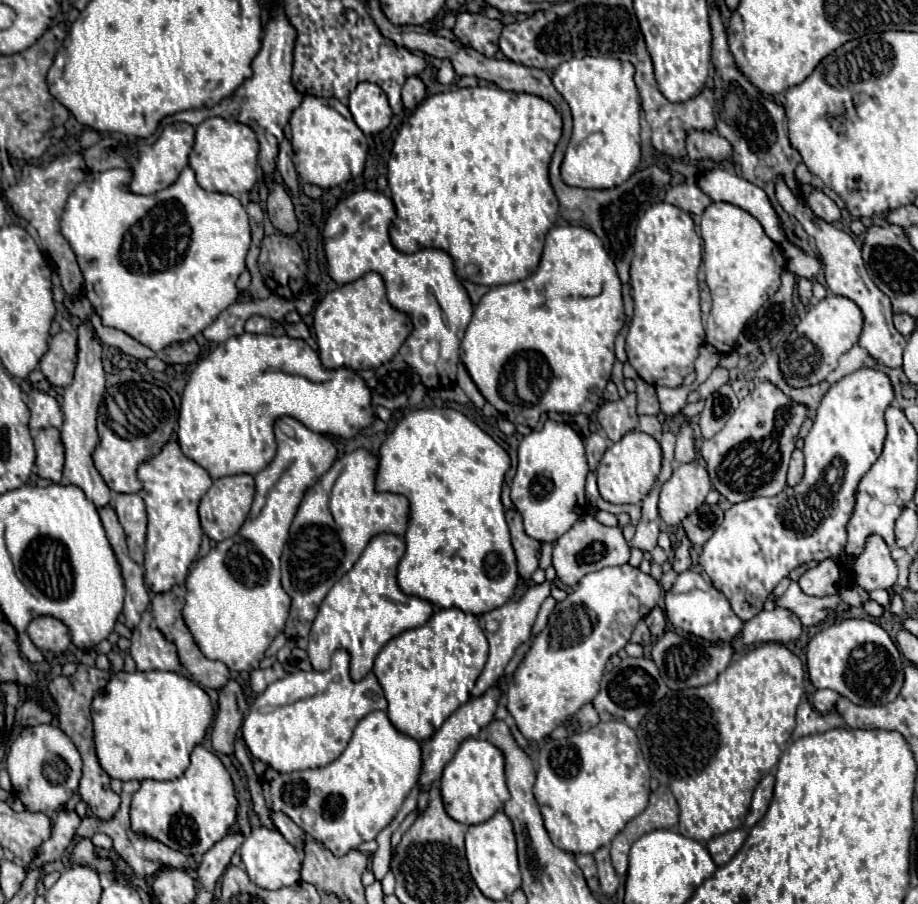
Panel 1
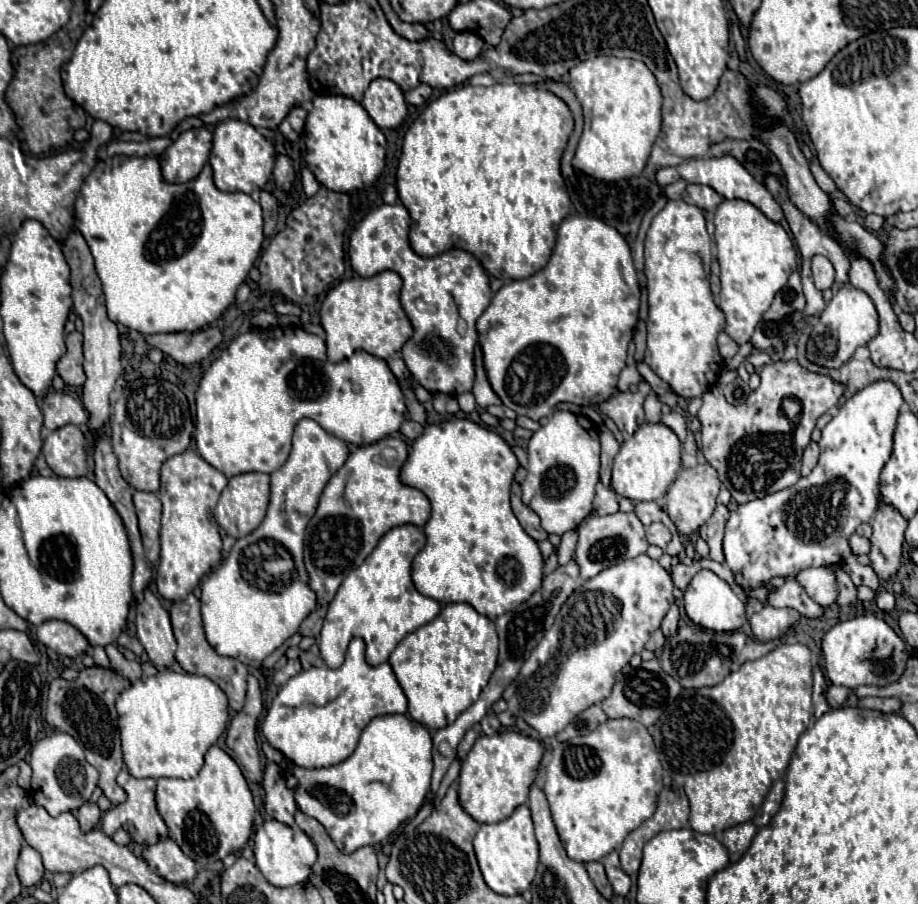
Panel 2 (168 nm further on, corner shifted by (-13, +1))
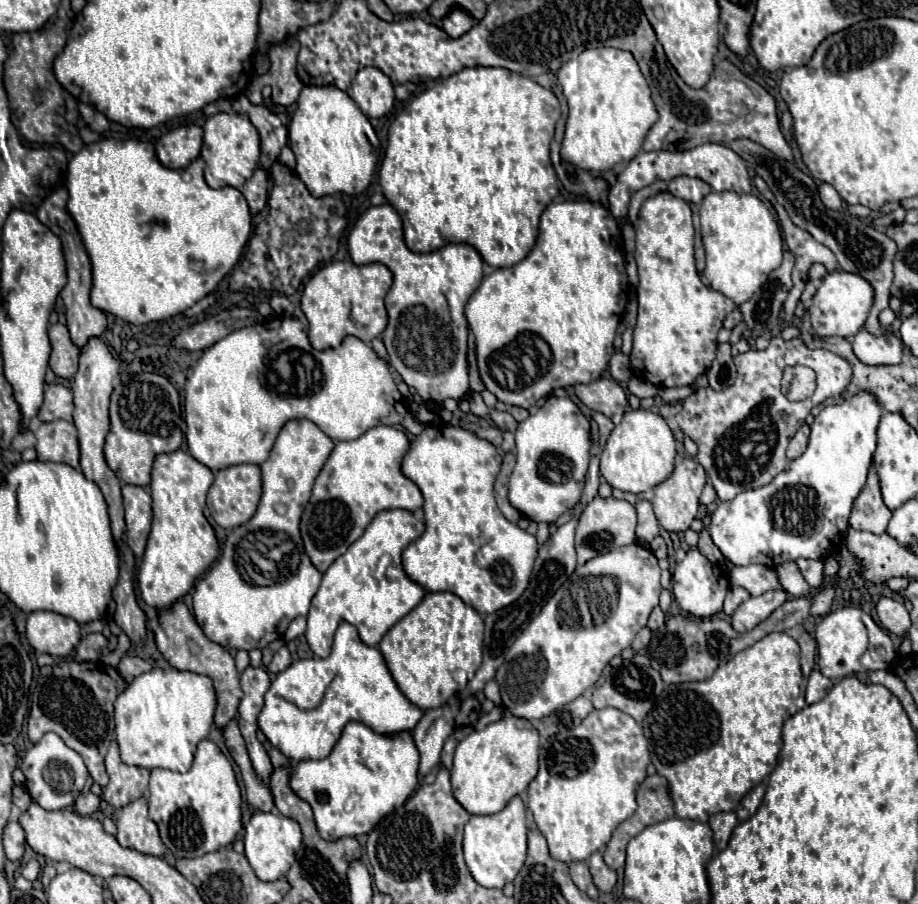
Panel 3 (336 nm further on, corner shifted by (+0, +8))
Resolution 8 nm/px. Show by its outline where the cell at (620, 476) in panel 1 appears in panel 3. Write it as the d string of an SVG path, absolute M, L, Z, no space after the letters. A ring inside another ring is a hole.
M628 410L622 422L610 432L610 438L602 450L600 474L612 488L642 494L670 478L674 470L674 458L676 440L666 420L650 410Z

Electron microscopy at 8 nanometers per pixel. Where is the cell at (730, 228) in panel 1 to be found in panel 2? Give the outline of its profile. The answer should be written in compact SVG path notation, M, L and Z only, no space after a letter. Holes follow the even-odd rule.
M741 199L723 201L717 207L714 236L717 261L721 265L719 309L727 319L725 333L737 345L743 345L751 339L775 293L797 269L797 251L779 223L767 219L755 205Z

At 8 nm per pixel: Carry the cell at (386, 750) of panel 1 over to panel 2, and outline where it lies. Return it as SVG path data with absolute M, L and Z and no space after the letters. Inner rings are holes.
M379 715L363 729L359 745L351 757L323 769L303 769L293 765L289 771L285 771L285 783L293 791L297 807L325 827L337 849L343 853L353 853L359 847L381 843L401 823L417 815L429 795L433 771L431 749L431 735L421 723L409 721L407 715Z

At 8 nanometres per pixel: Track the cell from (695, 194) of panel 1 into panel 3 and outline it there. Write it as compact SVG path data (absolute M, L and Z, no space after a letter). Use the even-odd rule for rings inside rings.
M678 176L668 182L668 192L676 194L678 198L684 198L686 202L700 204L706 194L712 192L710 184L700 180L700 178L690 178L690 176Z

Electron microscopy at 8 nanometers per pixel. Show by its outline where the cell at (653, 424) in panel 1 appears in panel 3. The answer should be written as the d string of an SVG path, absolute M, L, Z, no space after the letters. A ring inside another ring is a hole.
M630 378L628 380L628 390L634 394L634 396L638 396L638 398L646 398L646 396L656 396L658 394L658 388L654 386L654 384L650 384L650 382L644 382L644 380L640 380L640 378Z

